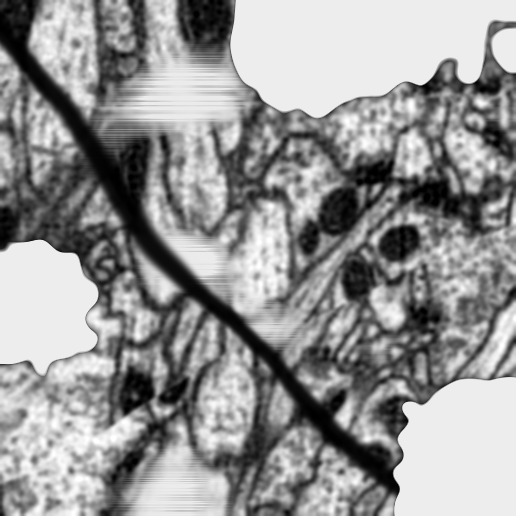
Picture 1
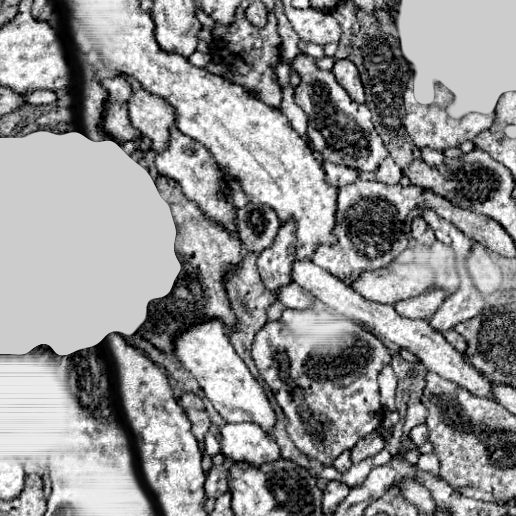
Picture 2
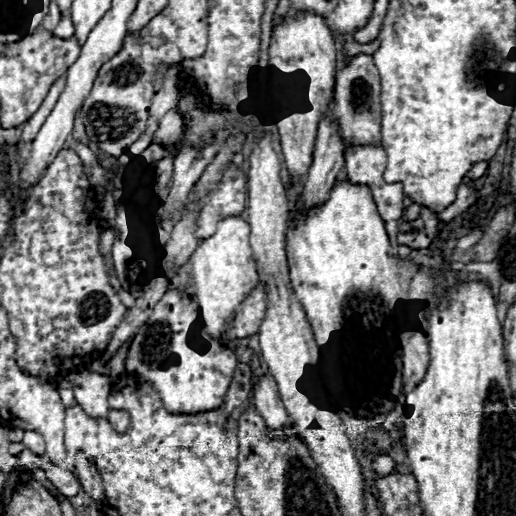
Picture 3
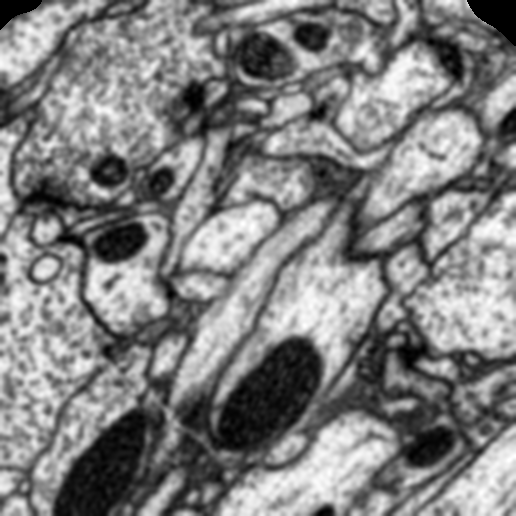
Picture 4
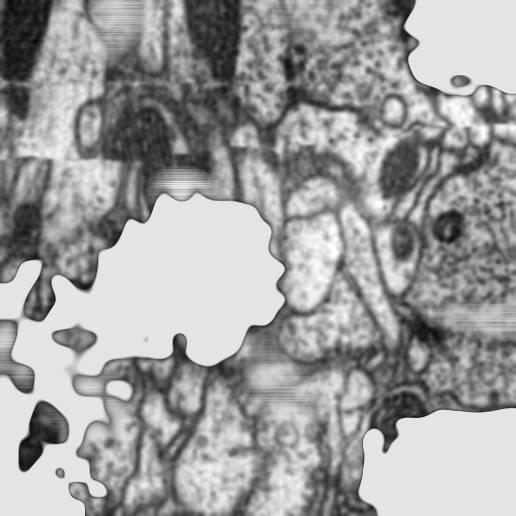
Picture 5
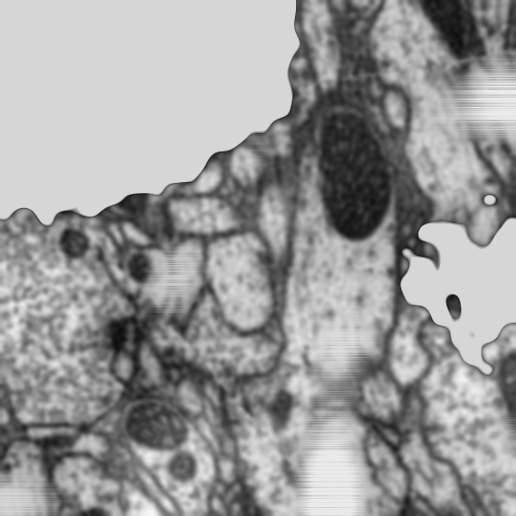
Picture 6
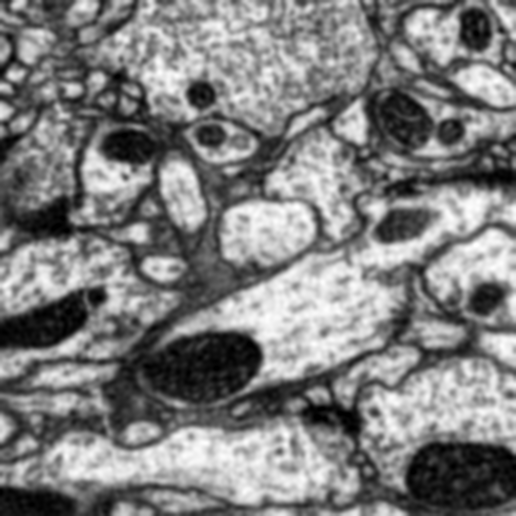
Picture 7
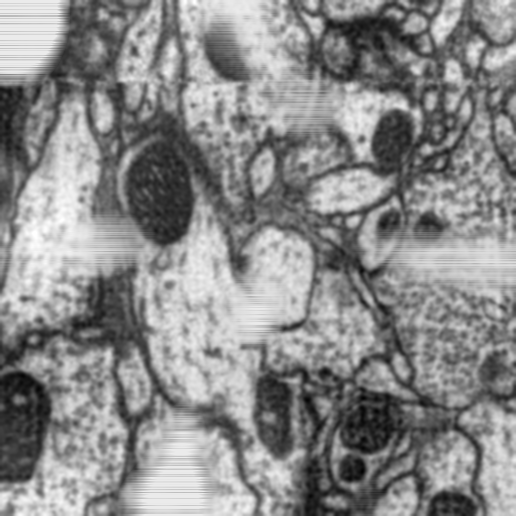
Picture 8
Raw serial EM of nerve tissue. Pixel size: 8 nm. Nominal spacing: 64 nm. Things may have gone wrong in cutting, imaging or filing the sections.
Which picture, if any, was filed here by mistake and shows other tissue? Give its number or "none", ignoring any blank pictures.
2

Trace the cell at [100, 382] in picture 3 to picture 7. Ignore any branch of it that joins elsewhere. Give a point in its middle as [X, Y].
[107, 99]

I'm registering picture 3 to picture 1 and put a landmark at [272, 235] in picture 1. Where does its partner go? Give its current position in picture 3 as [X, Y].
[216, 308]

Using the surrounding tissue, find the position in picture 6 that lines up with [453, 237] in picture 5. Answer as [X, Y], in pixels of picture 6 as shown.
[70, 255]

